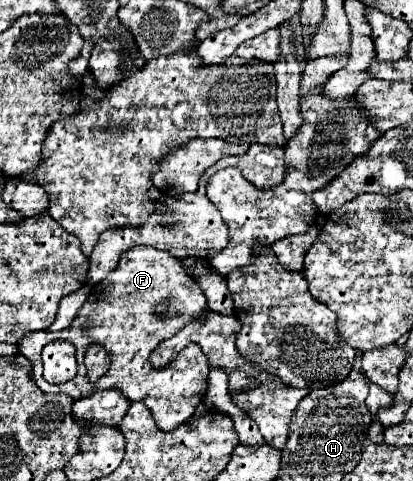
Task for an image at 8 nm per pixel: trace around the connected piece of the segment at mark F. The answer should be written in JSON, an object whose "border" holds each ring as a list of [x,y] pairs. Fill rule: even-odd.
{"border":[[[135,246],[133,250],[127,250],[121,256],[119,266],[103,282],[91,288],[87,302],[79,310],[70,328],[56,332],[31,332],[19,344],[19,352],[25,354],[25,358],[33,364],[35,384],[43,392],[53,392],[53,394],[61,392],[77,400],[77,398],[87,398],[99,390],[117,388],[123,392],[125,398],[129,398],[129,402],[143,402],[151,410],[159,430],[171,432],[179,424],[187,422],[193,416],[195,406],[203,400],[203,394],[207,390],[207,374],[209,374],[207,356],[203,354],[199,344],[189,344],[169,368],[155,370],[149,362],[149,354],[157,344],[175,336],[193,318],[203,318],[205,314],[207,314],[205,296],[199,290],[195,278],[187,276],[179,260],[151,246]],[[163,300],[169,304],[169,312],[165,320],[153,314],[153,306]],[[60,339],[75,346],[79,372],[73,380],[55,386],[45,382],[41,374],[41,350],[45,348],[47,342]],[[92,343],[105,346],[107,352],[111,354],[111,368],[97,382],[89,382],[83,364],[85,350]]]}

